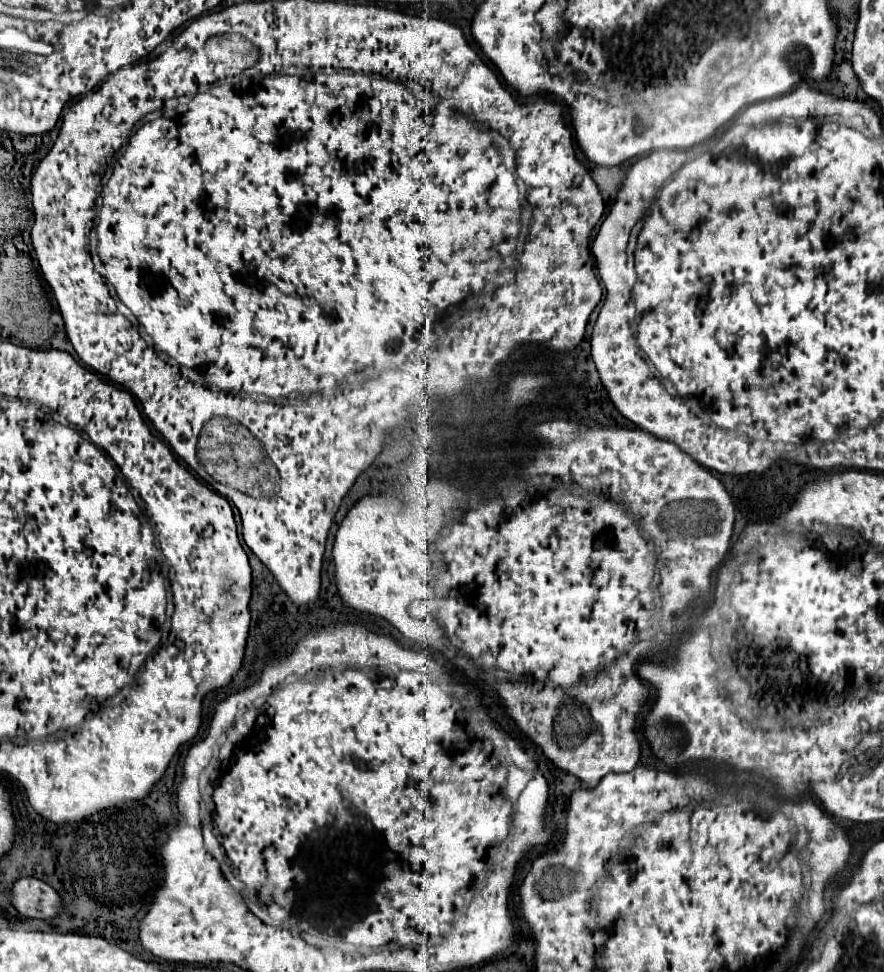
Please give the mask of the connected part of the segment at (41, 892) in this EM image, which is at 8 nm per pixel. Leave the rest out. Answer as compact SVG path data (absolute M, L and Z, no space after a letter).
M30 877L18 879L12 885L10 899L12 899L12 905L24 917L34 917L34 919L50 919L62 907L58 893L50 885Z

